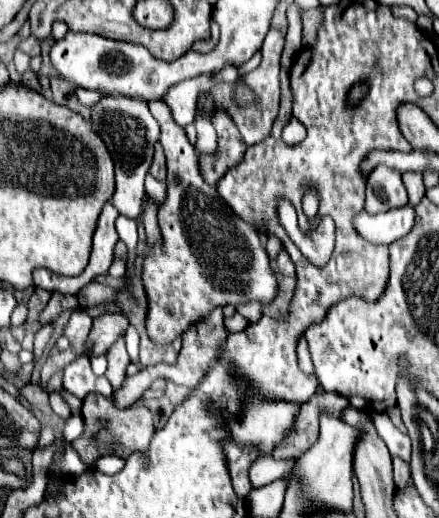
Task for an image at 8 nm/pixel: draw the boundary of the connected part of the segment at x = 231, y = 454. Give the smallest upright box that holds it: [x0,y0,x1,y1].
[222,441,258,497]

